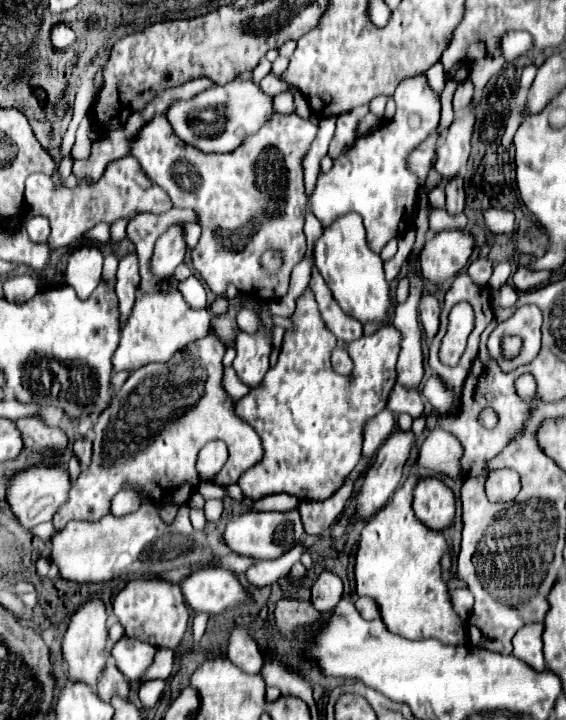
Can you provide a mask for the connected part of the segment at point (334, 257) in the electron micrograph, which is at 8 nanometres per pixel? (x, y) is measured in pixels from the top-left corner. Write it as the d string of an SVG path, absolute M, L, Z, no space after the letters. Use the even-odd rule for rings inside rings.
M344 214L330 226L324 226L322 236L314 244L314 264L332 290L336 302L348 316L360 322L386 318L386 308L392 302L390 286L384 280L380 256L366 244L366 232L360 216Z

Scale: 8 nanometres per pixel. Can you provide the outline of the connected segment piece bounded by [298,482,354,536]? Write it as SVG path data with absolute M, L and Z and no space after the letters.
M354 482L342 486L334 496L320 502L300 502L298 510L308 536L322 536L344 512L346 502L354 492Z

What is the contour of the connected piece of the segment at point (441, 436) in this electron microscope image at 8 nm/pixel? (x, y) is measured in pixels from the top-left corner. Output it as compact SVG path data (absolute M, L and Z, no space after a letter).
M436 428L434 432L428 434L424 444L420 446L418 454L418 466L424 468L426 472L442 474L450 480L458 480L462 474L462 460L464 448L458 442L458 438L442 428Z

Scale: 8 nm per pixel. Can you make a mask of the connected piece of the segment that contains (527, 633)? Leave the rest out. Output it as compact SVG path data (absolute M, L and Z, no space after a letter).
M528 624L520 628L520 632L516 632L516 636L512 638L514 644L512 654L536 670L546 668L542 656L542 630L544 630L542 624Z

